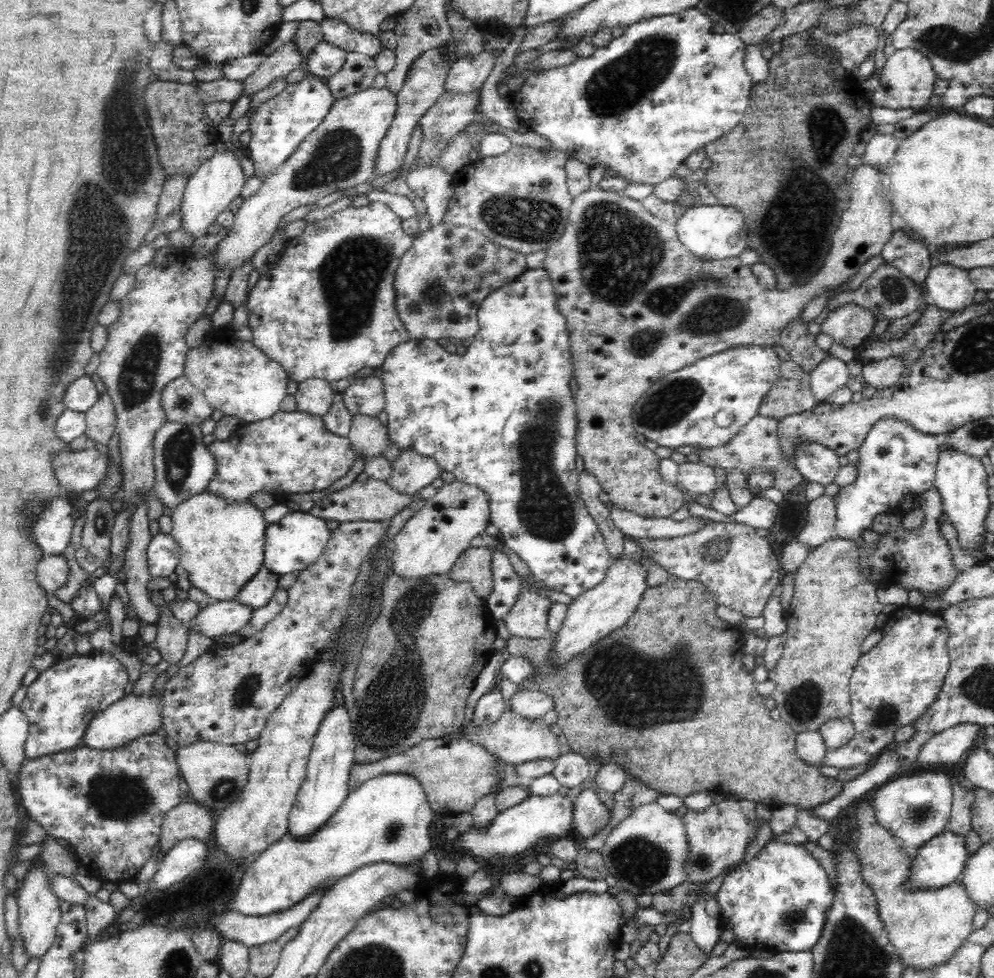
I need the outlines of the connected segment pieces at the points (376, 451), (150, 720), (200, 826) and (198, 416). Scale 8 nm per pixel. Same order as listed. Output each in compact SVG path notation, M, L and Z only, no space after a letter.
M365 415L352 417L352 428L347 438L355 455L364 461L384 457L391 441L387 427L378 417Z
M153 687L143 694L125 694L120 701L113 702L104 710L97 712L90 721L86 734L83 735L83 746L96 750L115 750L143 735L156 734L163 728L159 708L162 706L163 694Z
M178 804L169 810L161 824L161 833L156 851L167 853L176 844L188 838L205 842L212 830L212 816L208 807L190 804Z
M186 375L171 380L162 391L161 406L170 422L201 424L213 409L200 390L192 386Z

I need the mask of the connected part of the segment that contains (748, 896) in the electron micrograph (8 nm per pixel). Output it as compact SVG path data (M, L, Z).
M769 840L757 856L742 863L729 873L714 898L721 908L719 921L722 930L732 932L734 942L749 950L756 945L770 949L773 953L810 952L822 936L826 912L834 902L834 890L818 860L803 844L784 844Z

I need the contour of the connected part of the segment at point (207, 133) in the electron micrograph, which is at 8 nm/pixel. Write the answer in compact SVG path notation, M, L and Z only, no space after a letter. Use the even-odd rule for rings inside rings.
M225 78L194 84L152 79L146 87L143 101L166 180L173 177L190 179L207 159L214 156L221 134L218 125L206 114L206 106L214 102L234 102L240 98L242 83Z

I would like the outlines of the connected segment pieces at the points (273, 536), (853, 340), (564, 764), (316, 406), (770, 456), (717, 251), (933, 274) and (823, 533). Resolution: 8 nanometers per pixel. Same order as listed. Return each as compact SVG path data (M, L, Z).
M293 508L276 524L267 525L263 568L279 576L306 569L322 556L331 532L324 519Z
M850 303L830 310L820 328L824 334L833 336L840 346L854 349L870 335L876 322L872 311Z
M570 751L568 754L562 754L555 762L551 773L563 791L582 786L586 780L590 780L591 764L580 754Z
M312 379L300 382L293 397L297 404L297 411L322 418L330 413L334 395L335 392L329 382Z
M755 415L726 444L710 449L697 448L696 453L698 454L699 462L713 469L720 466L720 468L724 468L726 475L737 468L746 478L754 467L766 467L766 469L770 469L774 473L774 476L772 476L774 477L774 482L771 487L779 490L784 495L788 494L792 490L796 490L798 486L806 483L806 480L796 468L796 465L783 456L783 452L779 448L777 430L778 421L769 417Z
M700 206L686 210L683 216L675 221L675 232L678 240L698 258L728 259L739 258L748 249L746 221L738 209L728 206Z
M949 265L930 267L925 286L938 308L954 313L970 305L977 291L969 280L968 271Z
M825 495L818 500L812 500L808 506L806 524L795 541L805 550L814 550L820 544L834 538L835 506L832 497Z

